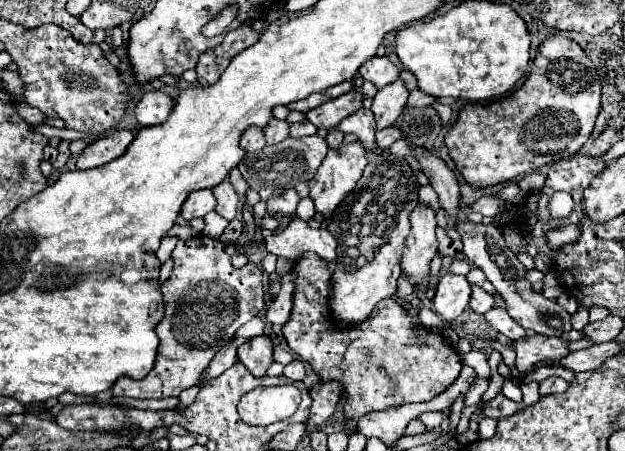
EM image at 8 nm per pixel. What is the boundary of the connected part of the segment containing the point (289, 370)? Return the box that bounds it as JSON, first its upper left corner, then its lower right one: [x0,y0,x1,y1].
[283,359,305,381]

